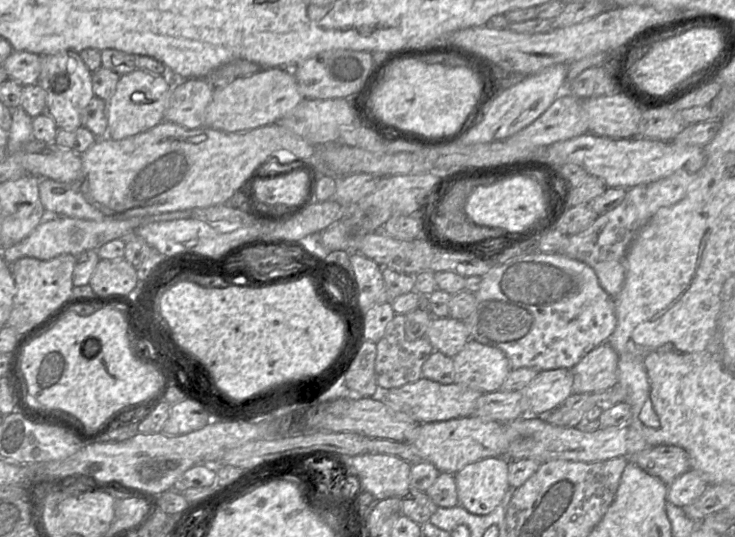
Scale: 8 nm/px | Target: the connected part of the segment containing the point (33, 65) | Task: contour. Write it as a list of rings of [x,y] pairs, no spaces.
[[[14,51],[3,62],[10,80],[22,86],[36,84],[40,74],[40,55],[28,51]]]

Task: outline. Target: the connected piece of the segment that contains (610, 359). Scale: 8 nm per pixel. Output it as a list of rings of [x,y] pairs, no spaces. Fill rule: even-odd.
[[[608,342],[589,352],[572,367],[572,394],[598,393],[614,387],[619,357]]]

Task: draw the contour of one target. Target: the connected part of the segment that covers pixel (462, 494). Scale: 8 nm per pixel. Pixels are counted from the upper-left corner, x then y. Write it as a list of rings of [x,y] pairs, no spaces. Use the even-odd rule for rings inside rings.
[[[502,457],[484,458],[453,474],[458,505],[474,515],[491,513],[510,487],[508,465]]]

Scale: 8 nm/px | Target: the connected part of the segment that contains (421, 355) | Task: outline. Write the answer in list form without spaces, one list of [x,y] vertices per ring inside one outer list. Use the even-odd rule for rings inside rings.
[[[395,314],[387,324],[384,336],[376,344],[375,375],[379,390],[399,388],[416,382],[422,376],[422,366],[434,352],[433,347],[424,337],[409,341],[405,336],[405,315]]]

